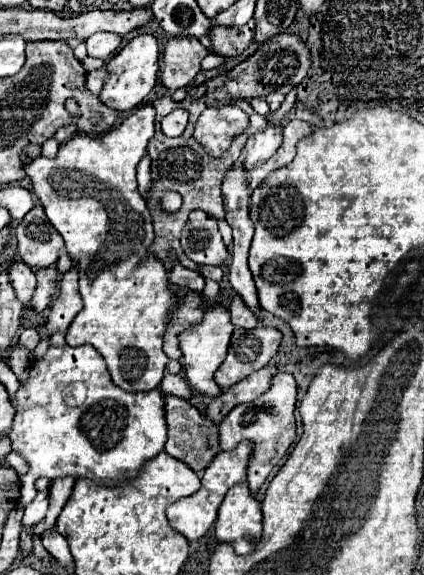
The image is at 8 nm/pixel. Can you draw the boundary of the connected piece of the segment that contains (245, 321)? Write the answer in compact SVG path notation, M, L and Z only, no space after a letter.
M234 297L230 303L230 315L232 315L232 323L236 327L242 329L254 329L258 327L258 317L244 305L244 301L240 297Z

